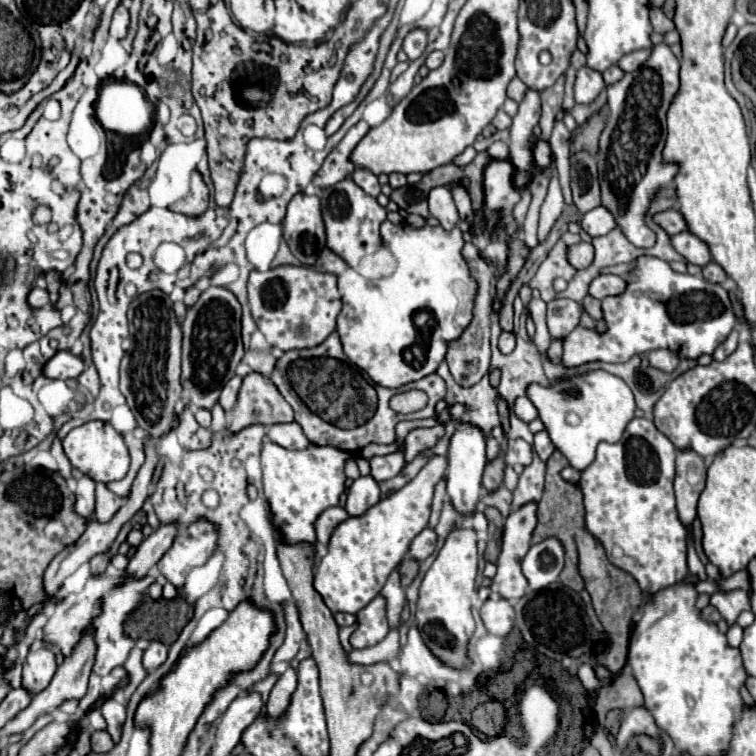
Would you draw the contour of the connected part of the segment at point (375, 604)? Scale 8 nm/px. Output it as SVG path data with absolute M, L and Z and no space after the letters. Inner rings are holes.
M382 595L374 597L374 601L366 605L366 609L360 609L356 613L356 621L358 621L358 627L350 635L350 645L354 649L364 649L380 643L390 631L388 619L386 619L386 599Z

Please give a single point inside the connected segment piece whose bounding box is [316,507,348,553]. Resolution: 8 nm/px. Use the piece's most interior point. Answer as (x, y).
(331, 518)

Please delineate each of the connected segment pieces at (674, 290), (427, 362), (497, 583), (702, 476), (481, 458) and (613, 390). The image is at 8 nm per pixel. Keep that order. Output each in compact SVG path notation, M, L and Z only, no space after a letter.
M656 257L636 259L632 275L636 279L628 281L622 295L602 299L604 321L608 325L604 335L576 327L564 339L564 367L580 367L590 361L624 363L632 355L652 349L670 349L680 359L698 359L704 353L712 355L734 329L736 315L728 291L722 285L690 273L676 273L666 261Z
M384 221L380 237L396 259L396 269L388 277L366 279L330 249L320 253L314 269L338 277L342 311L336 331L346 357L364 369L376 385L398 389L438 369L446 357L448 343L458 339L472 321L478 283L462 257L464 239L458 227L450 231L440 225L414 229L408 223L394 225Z
M528 503L518 511L512 511L504 525L502 551L496 561L498 571L490 589L504 599L520 599L528 591L528 581L520 569L522 557L532 543L532 531L536 527L536 503Z
M678 451L676 457L676 503L680 521L688 531L692 531L692 523L696 519L698 497L704 489L706 481L706 463L694 451Z
M460 423L448 445L448 461L450 463L446 473L446 481L448 481L446 493L450 497L450 503L458 513L474 515L482 495L482 473L486 467L486 435L470 423Z
M590 371L582 377L560 379L550 387L530 385L528 399L538 409L556 449L578 471L584 471L594 461L598 443L620 441L626 425L634 419L636 409L630 387L620 377L606 371Z

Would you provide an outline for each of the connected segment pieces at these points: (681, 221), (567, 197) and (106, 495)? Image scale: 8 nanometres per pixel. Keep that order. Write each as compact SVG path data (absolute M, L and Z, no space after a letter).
M668 209L668 211L664 211L664 213L658 213L658 215L654 215L654 219L656 219L656 223L662 225L670 235L676 235L676 233L688 229L686 219L684 219L682 213L676 211L676 209Z
M562 121L554 123L554 131L550 137L550 147L554 153L554 163L556 163L556 171L558 171L558 179L560 179L560 187L562 187L562 195L564 195L564 203L570 205L572 203L572 193L570 193L570 161L568 161L568 147L570 147L570 131L564 127Z
M104 483L96 485L96 513L94 513L94 519L98 523L110 521L122 505L124 505L124 499L110 493Z

